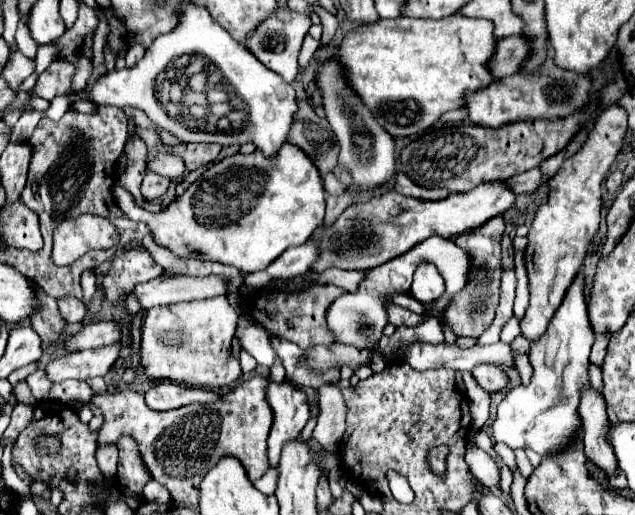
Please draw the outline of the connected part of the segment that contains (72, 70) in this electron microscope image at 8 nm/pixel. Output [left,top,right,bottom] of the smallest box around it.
[34,60,76,102]

